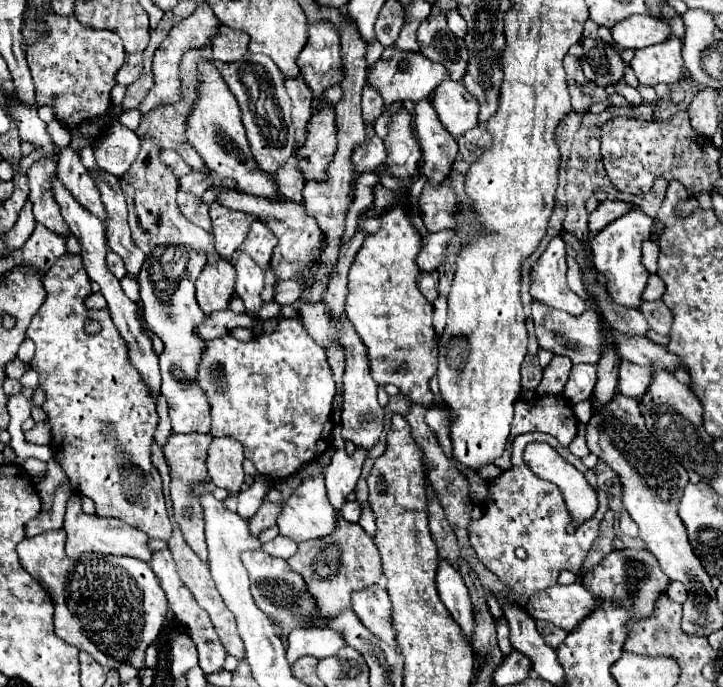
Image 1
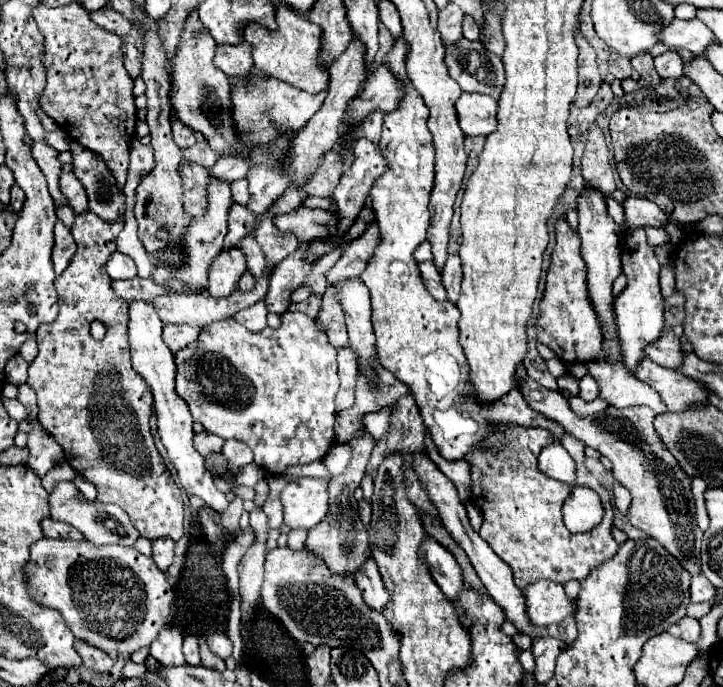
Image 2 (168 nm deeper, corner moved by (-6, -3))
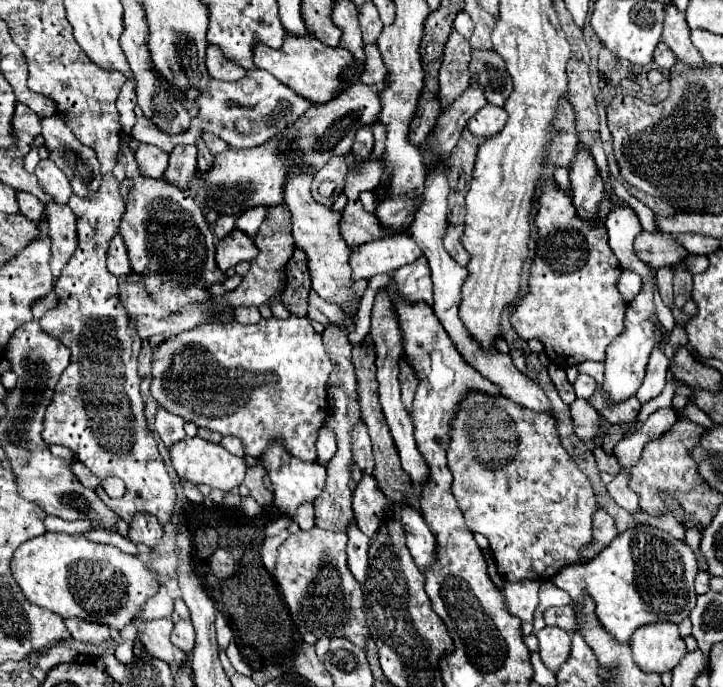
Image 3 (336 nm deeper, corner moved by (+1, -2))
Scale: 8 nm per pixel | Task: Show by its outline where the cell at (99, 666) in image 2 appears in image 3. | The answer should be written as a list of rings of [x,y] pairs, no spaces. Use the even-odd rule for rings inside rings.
[[[65,619],[65,625],[75,641],[83,641],[89,645],[101,645],[109,639],[109,629],[105,625],[87,623],[81,619]]]

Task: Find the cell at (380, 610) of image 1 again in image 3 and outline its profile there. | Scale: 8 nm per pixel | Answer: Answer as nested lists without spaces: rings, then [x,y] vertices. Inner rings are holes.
[[[355,523],[347,529],[349,541],[347,541],[347,567],[351,569],[357,583],[363,583],[367,579],[367,549],[369,549],[369,537],[363,535]]]

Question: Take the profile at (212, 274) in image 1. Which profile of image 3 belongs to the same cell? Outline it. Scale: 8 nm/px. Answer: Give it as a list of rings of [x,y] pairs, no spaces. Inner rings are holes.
[[[233,229],[225,239],[217,241],[215,261],[221,273],[227,273],[227,269],[235,267],[241,261],[251,261],[253,257],[257,257],[255,243],[237,229]]]

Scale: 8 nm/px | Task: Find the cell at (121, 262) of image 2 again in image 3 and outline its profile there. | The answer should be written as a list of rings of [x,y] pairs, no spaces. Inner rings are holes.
[[[115,235],[113,241],[111,241],[109,255],[107,255],[107,269],[109,269],[115,277],[125,277],[125,275],[131,273],[127,249],[125,249],[125,243],[123,243],[121,235]]]

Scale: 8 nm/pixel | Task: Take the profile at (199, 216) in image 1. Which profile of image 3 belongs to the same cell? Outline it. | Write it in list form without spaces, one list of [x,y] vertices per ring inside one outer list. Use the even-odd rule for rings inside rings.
[[[177,145],[169,155],[167,171],[163,173],[163,181],[187,189],[197,167],[197,147],[195,145]]]

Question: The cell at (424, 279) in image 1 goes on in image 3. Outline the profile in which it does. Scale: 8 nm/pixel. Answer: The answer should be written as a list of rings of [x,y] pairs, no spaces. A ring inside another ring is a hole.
[[[419,257],[415,263],[397,269],[393,273],[393,281],[405,299],[425,301],[427,305],[433,305],[433,283],[425,257]]]

